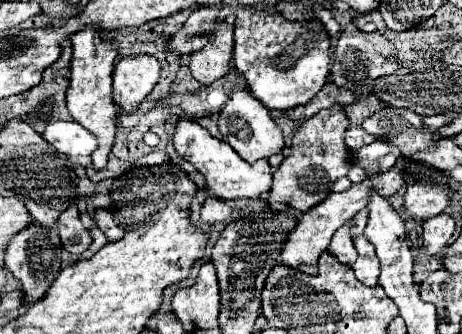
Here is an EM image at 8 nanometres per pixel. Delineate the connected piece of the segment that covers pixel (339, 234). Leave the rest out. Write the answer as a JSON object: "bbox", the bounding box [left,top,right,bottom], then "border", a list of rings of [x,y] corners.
{"bbox":[328,223,358,265],"border":[[[344,223],[332,237],[332,243],[328,247],[328,253],[334,255],[338,261],[342,261],[344,265],[354,265],[358,253],[354,249],[352,237],[350,237],[350,223]]]}

